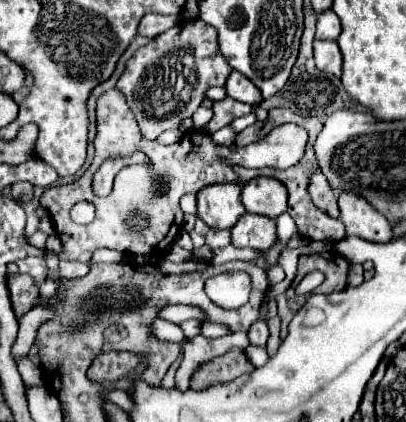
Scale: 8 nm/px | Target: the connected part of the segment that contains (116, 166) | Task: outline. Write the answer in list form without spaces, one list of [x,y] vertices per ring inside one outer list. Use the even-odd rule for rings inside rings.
[[[135,152],[131,158],[117,158],[117,160],[107,160],[95,174],[93,178],[93,192],[97,196],[107,196],[113,188],[113,180],[115,174],[123,168],[123,166],[129,166],[129,164],[145,164],[147,160],[143,158],[141,152]]]

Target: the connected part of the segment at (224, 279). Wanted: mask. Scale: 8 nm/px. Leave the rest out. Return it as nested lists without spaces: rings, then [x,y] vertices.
[[[244,271],[223,272],[205,282],[207,296],[221,308],[239,308],[249,300],[250,276]]]

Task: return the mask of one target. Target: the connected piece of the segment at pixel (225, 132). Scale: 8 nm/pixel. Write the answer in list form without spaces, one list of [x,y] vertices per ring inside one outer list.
[[[225,126],[225,128],[217,130],[215,134],[211,134],[211,138],[213,138],[217,144],[225,144],[225,146],[229,146],[229,144],[235,142],[235,132],[233,132],[229,126]]]

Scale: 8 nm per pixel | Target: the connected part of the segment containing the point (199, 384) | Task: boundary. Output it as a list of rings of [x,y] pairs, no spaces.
[[[233,348],[223,356],[217,356],[215,360],[203,362],[191,376],[189,388],[203,390],[209,386],[209,382],[227,382],[229,378],[237,378],[245,372],[253,372],[255,366],[245,356],[245,350]]]

